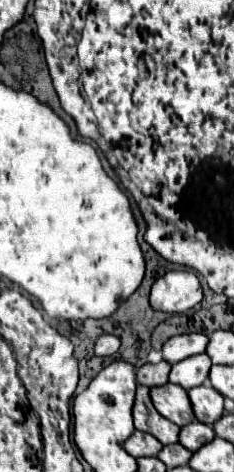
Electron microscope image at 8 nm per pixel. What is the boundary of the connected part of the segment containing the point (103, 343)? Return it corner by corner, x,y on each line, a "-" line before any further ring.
103,333
103,335
99,335
99,339
95,341
95,355
101,355
101,357
113,355
113,353
119,349
119,345
121,345
119,337
109,335
109,333

